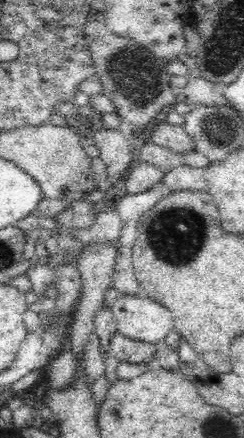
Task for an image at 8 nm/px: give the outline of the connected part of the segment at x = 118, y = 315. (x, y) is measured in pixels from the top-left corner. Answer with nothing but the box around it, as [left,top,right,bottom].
[110,289,174,344]

